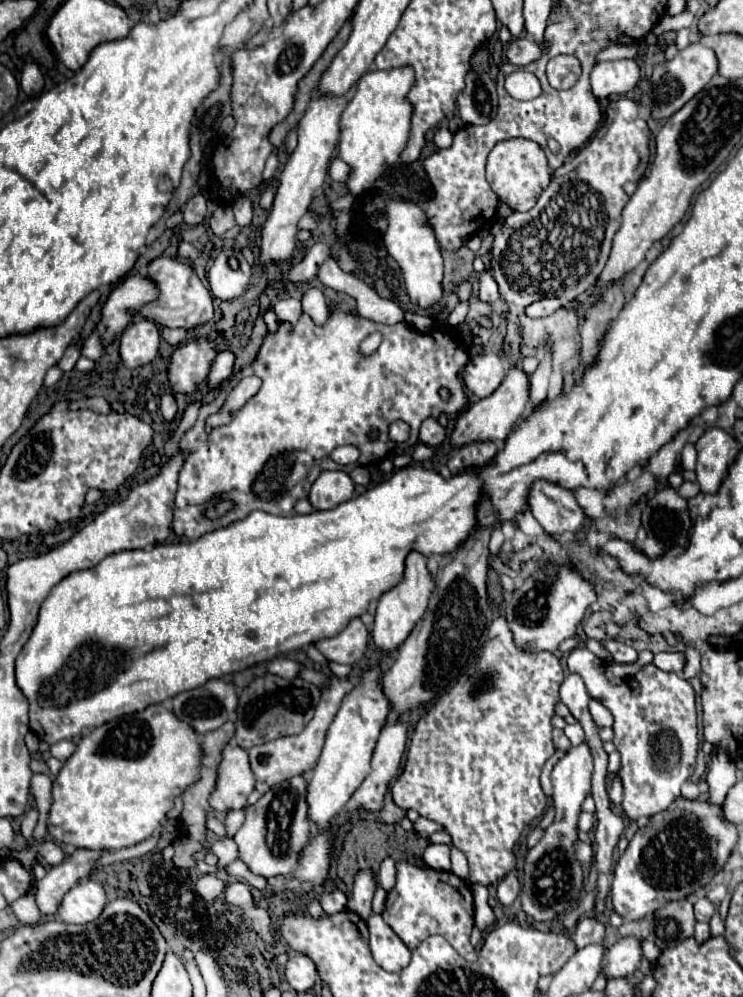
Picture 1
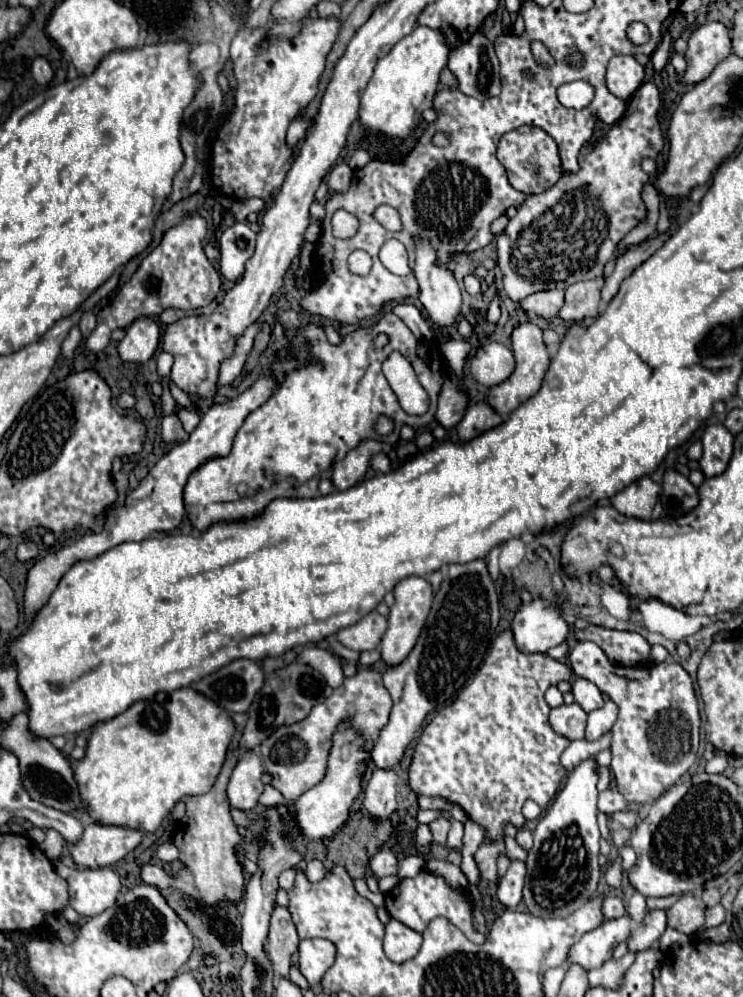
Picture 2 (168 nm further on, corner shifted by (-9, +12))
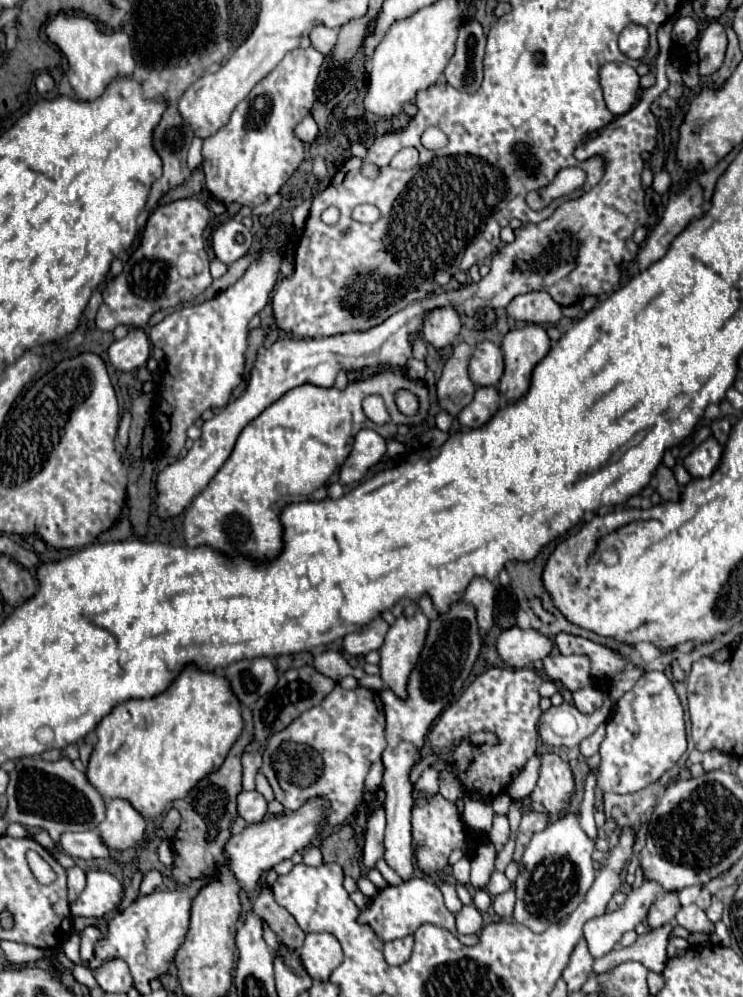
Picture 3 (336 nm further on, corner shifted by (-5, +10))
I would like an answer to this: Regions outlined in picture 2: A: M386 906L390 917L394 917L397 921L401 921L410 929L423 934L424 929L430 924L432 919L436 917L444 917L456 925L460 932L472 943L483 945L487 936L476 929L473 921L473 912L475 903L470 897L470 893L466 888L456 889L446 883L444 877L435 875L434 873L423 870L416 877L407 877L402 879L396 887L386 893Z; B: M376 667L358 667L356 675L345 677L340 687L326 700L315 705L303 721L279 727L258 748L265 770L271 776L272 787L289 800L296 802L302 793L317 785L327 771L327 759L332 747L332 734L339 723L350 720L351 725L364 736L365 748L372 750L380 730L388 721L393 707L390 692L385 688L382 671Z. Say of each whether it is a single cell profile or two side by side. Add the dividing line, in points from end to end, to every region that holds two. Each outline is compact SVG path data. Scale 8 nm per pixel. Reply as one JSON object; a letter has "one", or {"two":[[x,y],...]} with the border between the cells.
{"A":"one","B":"one"}

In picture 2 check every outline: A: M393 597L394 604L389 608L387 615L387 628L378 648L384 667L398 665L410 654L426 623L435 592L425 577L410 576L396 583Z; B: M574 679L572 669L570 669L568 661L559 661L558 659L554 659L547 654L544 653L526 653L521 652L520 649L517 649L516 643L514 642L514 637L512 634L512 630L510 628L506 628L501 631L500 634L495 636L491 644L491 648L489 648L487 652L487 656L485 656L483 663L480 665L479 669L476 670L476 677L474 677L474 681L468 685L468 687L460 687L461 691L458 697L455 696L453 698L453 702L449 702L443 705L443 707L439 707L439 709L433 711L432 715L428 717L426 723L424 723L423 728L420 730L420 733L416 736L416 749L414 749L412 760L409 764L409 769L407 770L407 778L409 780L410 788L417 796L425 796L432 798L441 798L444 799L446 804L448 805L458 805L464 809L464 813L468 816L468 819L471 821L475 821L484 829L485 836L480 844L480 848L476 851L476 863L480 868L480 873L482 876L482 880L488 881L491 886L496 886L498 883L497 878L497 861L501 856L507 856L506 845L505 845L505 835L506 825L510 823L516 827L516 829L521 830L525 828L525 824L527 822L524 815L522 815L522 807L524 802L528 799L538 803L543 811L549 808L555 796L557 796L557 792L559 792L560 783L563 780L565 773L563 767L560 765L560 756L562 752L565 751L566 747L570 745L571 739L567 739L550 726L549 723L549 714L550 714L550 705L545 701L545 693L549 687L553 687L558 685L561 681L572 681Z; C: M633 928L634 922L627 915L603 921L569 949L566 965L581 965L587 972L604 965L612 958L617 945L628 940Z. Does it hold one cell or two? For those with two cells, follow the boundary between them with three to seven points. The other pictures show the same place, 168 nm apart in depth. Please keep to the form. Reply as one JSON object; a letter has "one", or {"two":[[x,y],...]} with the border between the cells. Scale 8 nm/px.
{"A":"one","B":"one","C":"one"}

